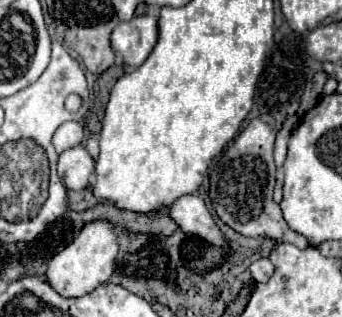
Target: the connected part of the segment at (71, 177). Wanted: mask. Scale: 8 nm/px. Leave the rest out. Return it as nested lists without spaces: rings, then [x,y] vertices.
[[[83,145],[71,147],[59,155],[57,171],[63,185],[71,191],[81,191],[91,183],[91,175],[95,169],[95,161],[87,153]]]

